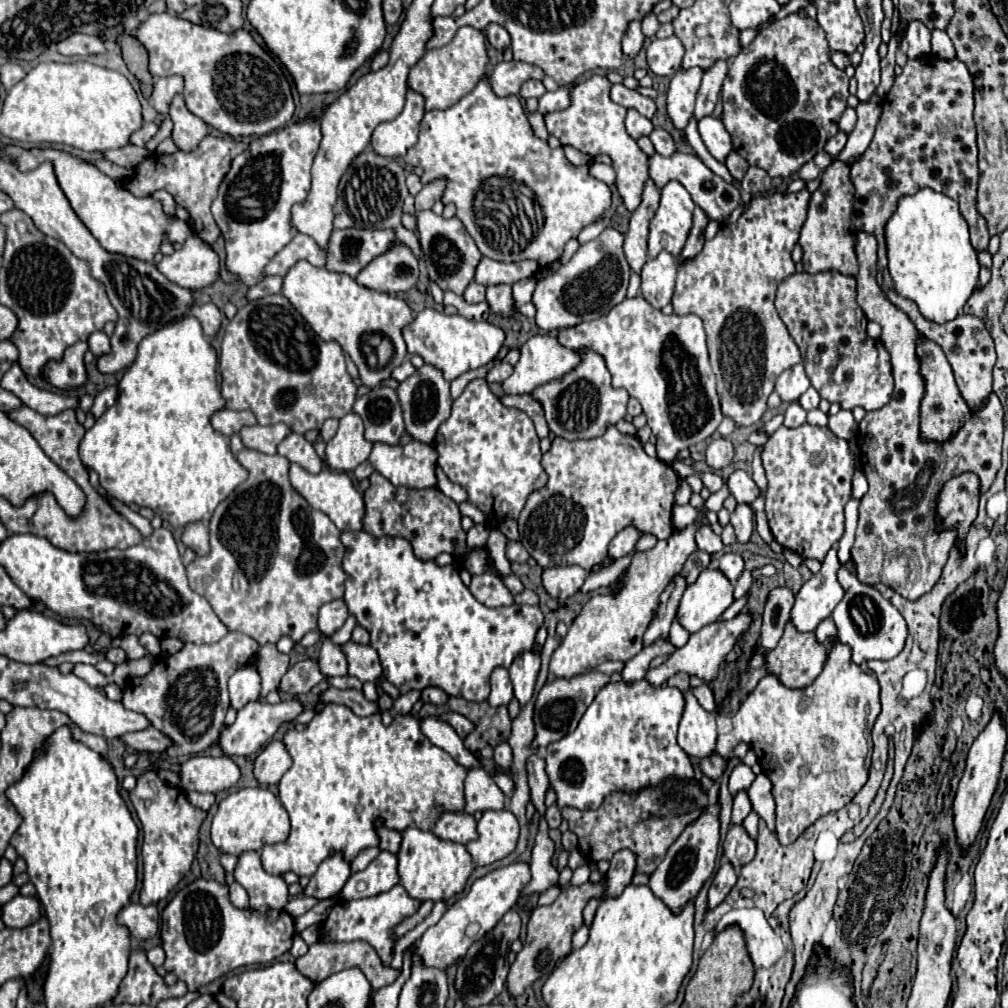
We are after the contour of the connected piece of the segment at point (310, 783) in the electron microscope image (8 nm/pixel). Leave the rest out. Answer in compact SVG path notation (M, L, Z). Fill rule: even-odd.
M324 704L306 730L288 730L284 744L294 764L278 784L278 798L290 814L292 832L284 842L262 848L262 866L270 874L280 876L292 870L298 876L312 876L318 864L332 856L332 852L344 852L344 858L352 862L358 852L378 844L374 818L386 820L384 824L398 832L410 826L432 830L432 824L442 812L464 808L464 778L468 770L456 764L448 752L434 746L420 732L420 722L410 714L398 714L390 726L384 726L380 716L360 718L348 706Z

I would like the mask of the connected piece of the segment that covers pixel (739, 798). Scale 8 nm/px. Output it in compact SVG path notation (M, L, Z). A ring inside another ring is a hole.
M740 790L736 796L734 796L734 808L732 808L732 822L734 824L742 824L744 818L750 814L752 810L752 804L750 804L750 798L746 794L746 790Z

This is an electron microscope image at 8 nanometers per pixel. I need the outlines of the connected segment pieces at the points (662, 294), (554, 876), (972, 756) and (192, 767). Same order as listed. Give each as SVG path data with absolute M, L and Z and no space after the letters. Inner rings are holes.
M660 252L656 258L644 264L640 292L654 308L664 308L672 300L674 282L676 282L674 256L668 252Z
M542 818L540 832L536 836L536 846L532 850L532 862L530 862L532 880L522 892L524 896L540 894L540 892L548 890L550 886L558 884L558 870L552 866L552 854L554 854L554 842L548 836L548 824Z
M996 710L988 722L988 726L978 734L978 738L974 740L968 758L966 758L966 768L964 768L964 776L958 784L958 792L956 792L956 800L954 800L954 826L956 826L956 834L958 834L958 842L962 844L962 848L968 848L988 810L988 804L992 800L992 794L998 786L998 776L1000 776L1000 768L1002 768L1002 758L1004 758L1004 748L1006 748L1006 726L1004 726L1004 718L1002 714Z
M190 756L180 766L182 788L196 792L220 792L232 788L240 778L238 766L228 756Z

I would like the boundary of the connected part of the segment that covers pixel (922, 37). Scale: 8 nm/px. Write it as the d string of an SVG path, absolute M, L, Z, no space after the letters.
M912 20L906 26L904 38L908 40L908 52L906 52L908 58L920 58L930 54L930 30L920 20Z

